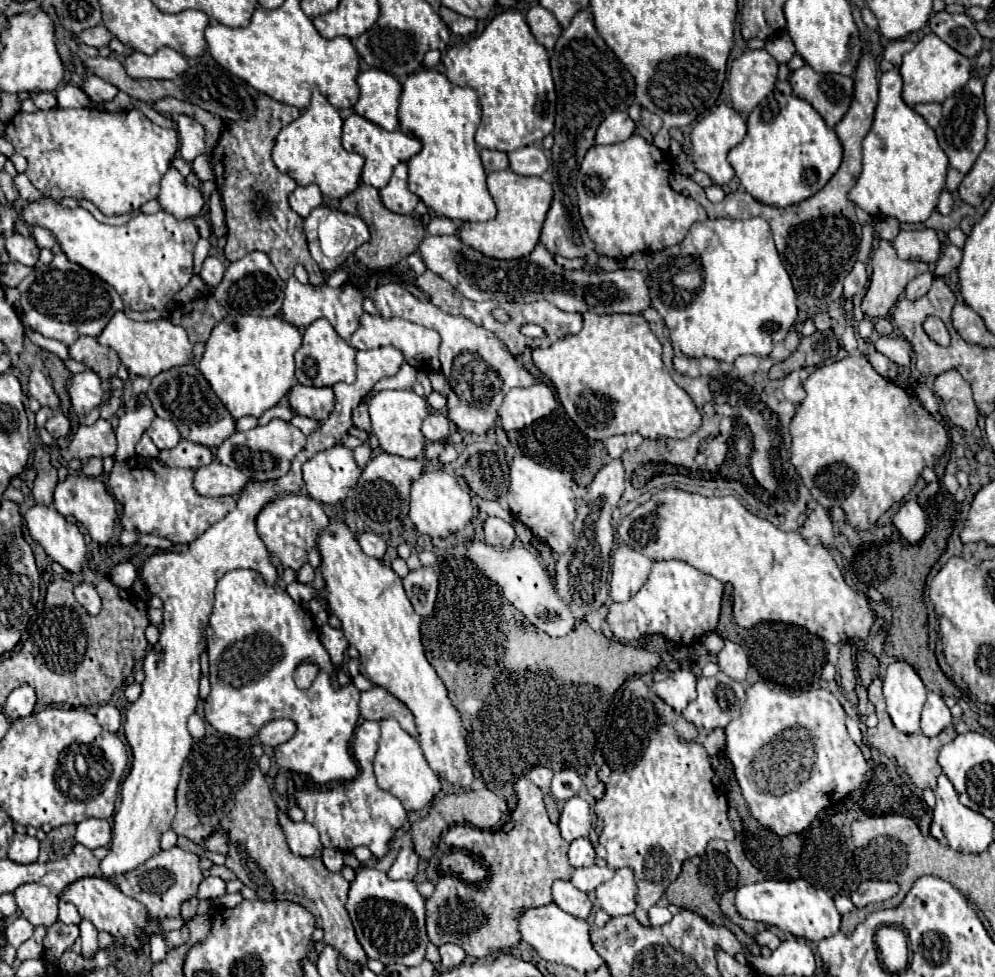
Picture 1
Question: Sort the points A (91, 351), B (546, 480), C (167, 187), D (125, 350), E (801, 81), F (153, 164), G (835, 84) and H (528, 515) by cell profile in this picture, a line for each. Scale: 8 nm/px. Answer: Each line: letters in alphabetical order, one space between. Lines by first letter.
A
B H
C
D
E G
F

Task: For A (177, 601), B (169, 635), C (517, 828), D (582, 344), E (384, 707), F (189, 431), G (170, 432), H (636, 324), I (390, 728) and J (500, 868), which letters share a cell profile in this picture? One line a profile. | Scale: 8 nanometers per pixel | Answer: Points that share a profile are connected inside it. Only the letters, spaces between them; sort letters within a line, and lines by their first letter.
A B
C J
D H
E
F
G
I

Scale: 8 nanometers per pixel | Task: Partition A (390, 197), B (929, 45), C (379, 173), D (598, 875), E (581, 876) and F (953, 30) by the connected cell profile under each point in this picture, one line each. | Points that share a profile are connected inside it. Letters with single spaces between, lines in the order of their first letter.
A
B
C
D E
F

